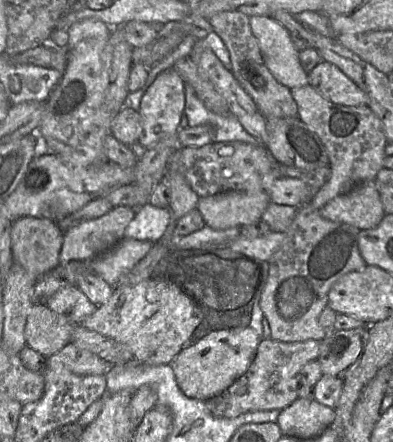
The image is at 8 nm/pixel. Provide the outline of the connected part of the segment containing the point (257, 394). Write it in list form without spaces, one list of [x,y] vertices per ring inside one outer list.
[[[262,339],[247,372],[221,394],[205,401],[215,417],[236,418],[254,411],[283,410],[298,399],[299,372],[307,363],[317,360],[320,341],[280,342]]]

